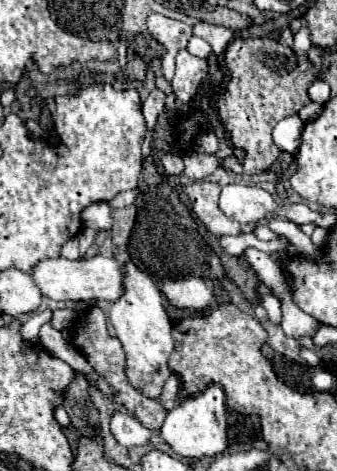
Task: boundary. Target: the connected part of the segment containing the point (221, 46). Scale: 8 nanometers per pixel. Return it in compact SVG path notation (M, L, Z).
M197 22L193 26L193 34L207 40L213 48L215 54L223 54L225 52L225 46L233 40L235 32L229 30L229 28L223 28L223 26L215 26L215 24L205 24L205 22Z

